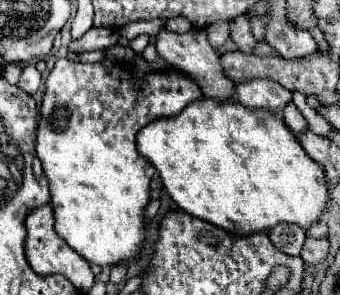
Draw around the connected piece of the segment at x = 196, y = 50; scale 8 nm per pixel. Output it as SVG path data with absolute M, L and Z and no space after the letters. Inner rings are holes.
M193 27L191 31L179 35L179 33L173 33L173 31L167 31L167 29L161 29L155 37L155 45L157 45L157 53L163 61L167 61L171 67L191 75L193 81L199 83L199 87L203 89L205 95L213 97L213 99L231 99L233 95L233 81L229 81L223 71L221 71L221 65L219 65L219 53L211 47L211 43L207 41L207 33L205 29L197 29Z

